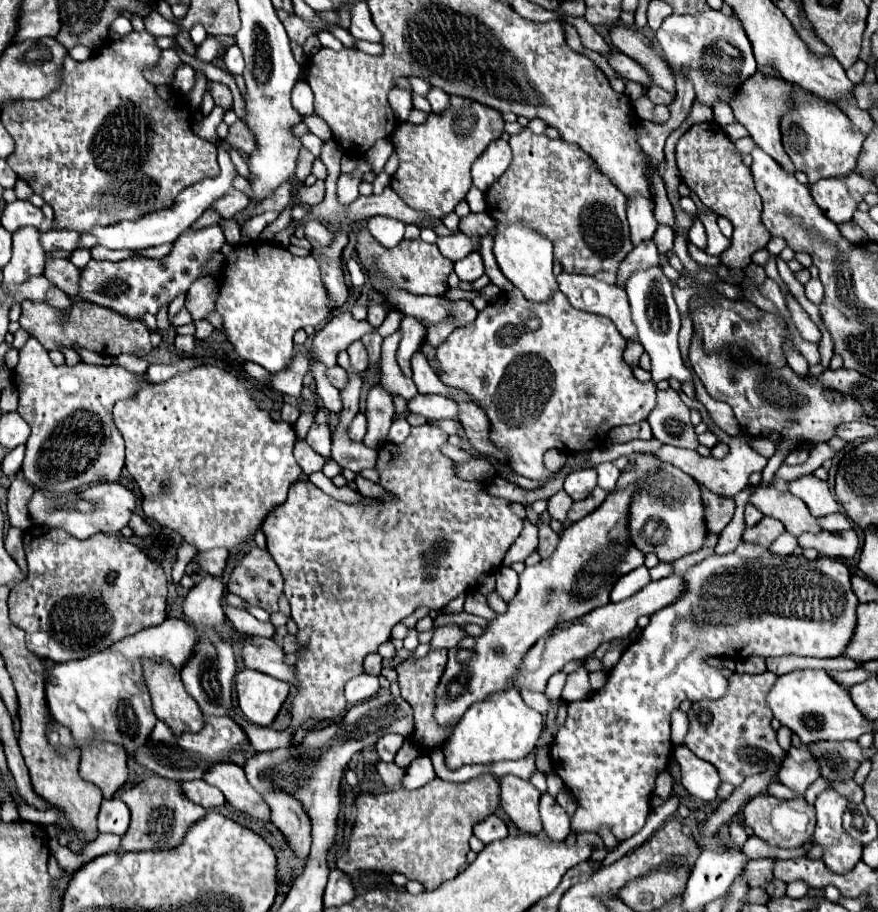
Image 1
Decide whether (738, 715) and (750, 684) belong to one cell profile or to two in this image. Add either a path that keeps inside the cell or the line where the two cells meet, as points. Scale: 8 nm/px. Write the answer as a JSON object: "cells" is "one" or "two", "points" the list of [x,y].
{"cells":"one","points":[[734,713]]}

